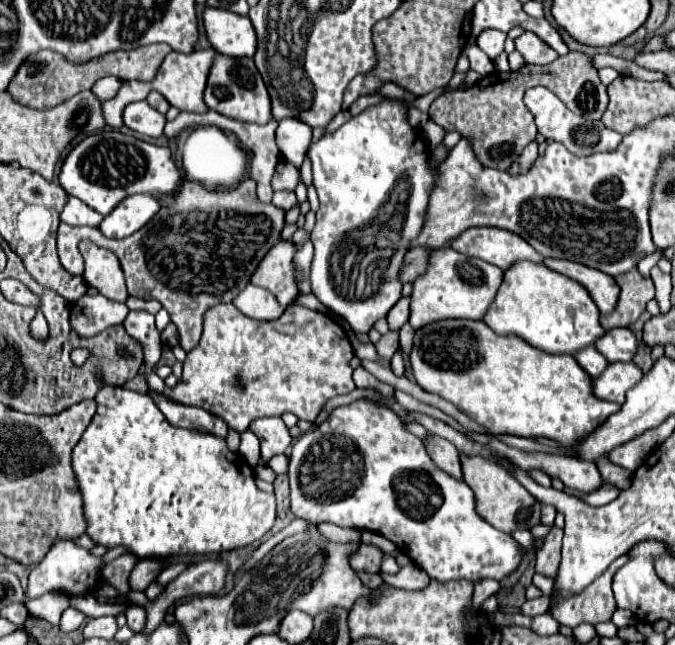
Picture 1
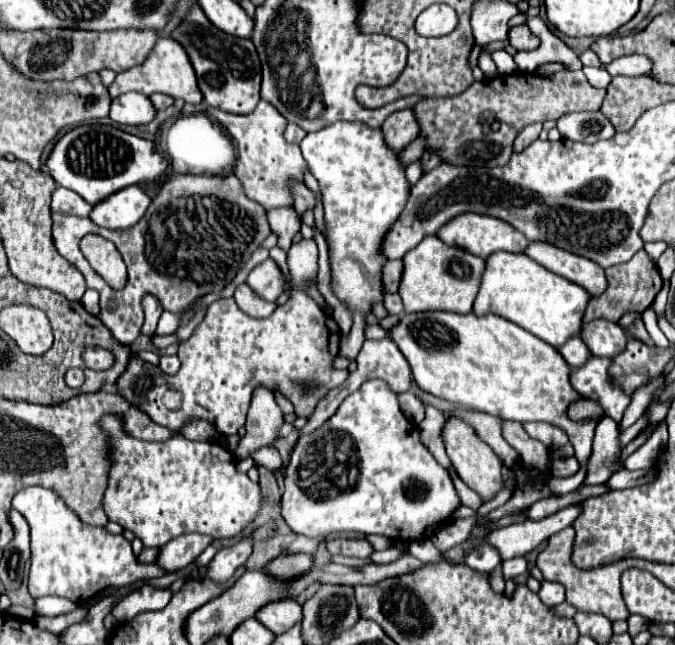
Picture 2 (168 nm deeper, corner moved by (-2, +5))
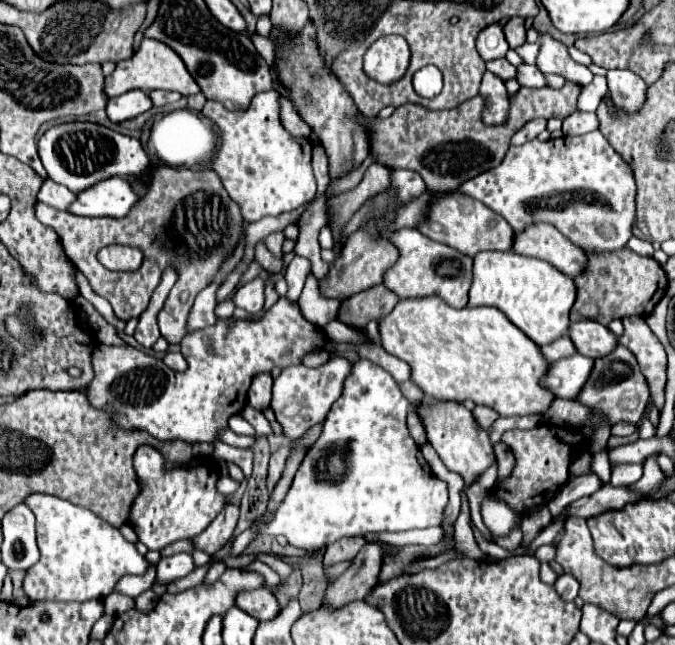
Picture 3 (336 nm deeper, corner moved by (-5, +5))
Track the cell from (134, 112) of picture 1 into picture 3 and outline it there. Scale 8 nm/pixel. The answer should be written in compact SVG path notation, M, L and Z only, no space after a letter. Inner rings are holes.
M131 90L125 92L123 96L117 98L109 98L107 102L107 116L111 122L123 122L129 118L135 118L143 112L147 112L151 108L151 98L147 96L147 92L143 90Z

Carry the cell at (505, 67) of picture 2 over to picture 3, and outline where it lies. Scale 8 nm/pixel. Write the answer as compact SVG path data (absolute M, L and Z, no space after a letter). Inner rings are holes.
M523 64L517 68L517 82L525 88L545 88L547 86L545 74L537 70L537 66L529 66L529 64Z

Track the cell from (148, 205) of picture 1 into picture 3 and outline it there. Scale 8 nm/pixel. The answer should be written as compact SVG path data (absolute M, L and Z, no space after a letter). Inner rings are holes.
M107 178L105 182L97 182L97 186L91 186L89 190L77 192L75 202L69 206L69 214L77 216L111 216L111 218L123 218L129 214L129 210L137 202L137 194L131 190L129 182L125 178Z

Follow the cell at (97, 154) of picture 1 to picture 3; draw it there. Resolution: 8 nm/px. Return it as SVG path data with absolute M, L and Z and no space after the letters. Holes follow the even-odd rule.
M63 122L49 128L37 142L39 158L51 180L67 186L71 192L81 192L99 180L111 176L141 174L149 168L149 156L137 138L119 134L111 128L93 122Z

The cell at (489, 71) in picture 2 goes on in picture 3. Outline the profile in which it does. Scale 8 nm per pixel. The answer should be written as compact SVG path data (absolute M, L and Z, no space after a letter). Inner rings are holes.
M491 72L483 74L479 96L485 98L485 112L481 114L485 124L505 124L509 112L509 96L505 84Z

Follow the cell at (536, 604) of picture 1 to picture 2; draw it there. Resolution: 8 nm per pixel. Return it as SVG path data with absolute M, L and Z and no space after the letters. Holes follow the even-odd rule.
M544 580L538 596L546 606L556 606L556 604L564 602L564 588L558 582L546 582Z

